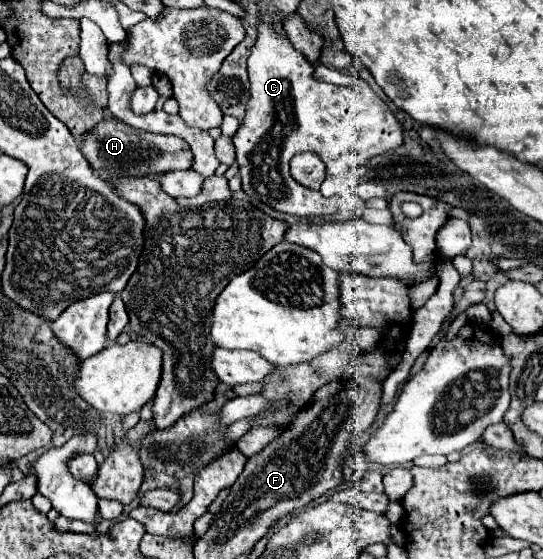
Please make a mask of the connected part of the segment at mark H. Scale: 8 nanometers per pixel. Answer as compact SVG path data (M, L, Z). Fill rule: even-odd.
M108 117L96 123L90 131L80 135L80 149L92 169L98 171L102 179L112 177L152 177L168 171L190 169L192 165L192 151L188 143L174 137L174 135L154 135L142 129L132 129L128 123Z

